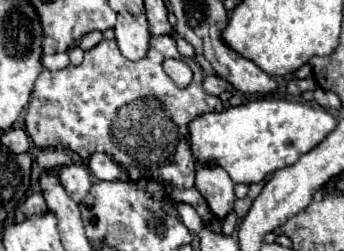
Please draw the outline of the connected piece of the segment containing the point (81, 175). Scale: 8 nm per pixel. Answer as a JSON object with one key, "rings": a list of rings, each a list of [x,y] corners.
{"rings":[[[70,164],[70,166],[62,168],[58,176],[60,176],[68,196],[76,202],[82,202],[82,198],[88,194],[88,190],[92,186],[90,172],[84,164]]]}

